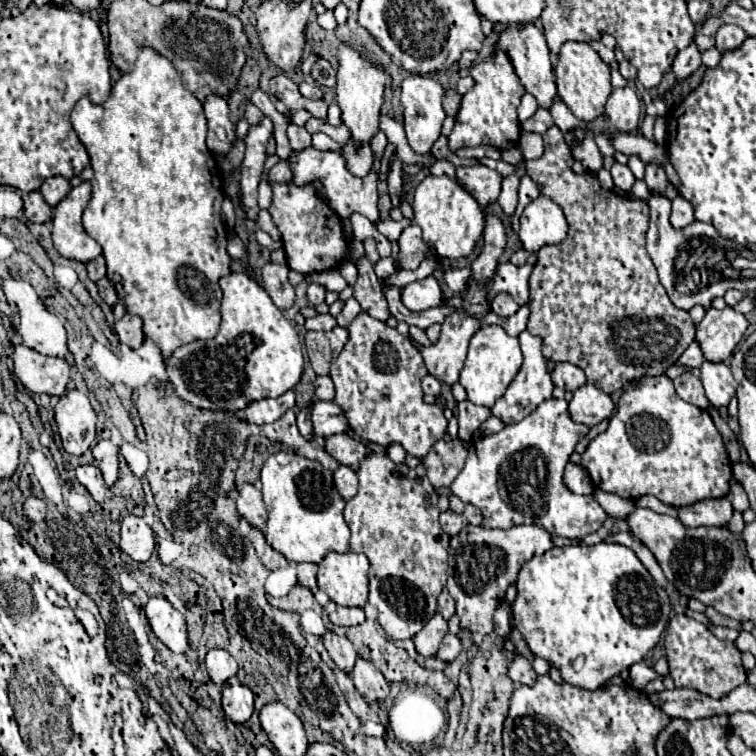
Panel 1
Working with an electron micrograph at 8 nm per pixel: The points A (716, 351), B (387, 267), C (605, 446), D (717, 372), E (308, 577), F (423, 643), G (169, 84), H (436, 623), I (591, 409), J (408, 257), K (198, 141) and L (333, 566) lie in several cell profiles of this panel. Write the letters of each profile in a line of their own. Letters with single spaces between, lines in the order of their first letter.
A
B
C
D
E
F H
G K
I
J
L

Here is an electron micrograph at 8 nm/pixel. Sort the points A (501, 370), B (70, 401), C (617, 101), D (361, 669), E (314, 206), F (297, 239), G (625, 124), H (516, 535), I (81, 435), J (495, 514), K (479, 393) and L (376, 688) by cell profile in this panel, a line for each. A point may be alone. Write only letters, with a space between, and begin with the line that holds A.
A K
B I
C G
D L
E F
H
J

